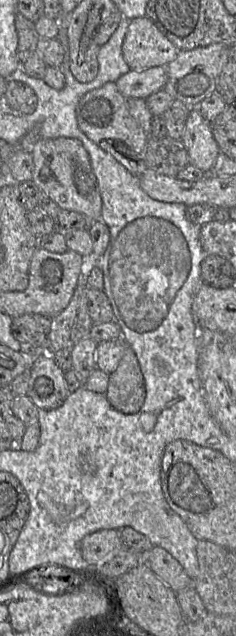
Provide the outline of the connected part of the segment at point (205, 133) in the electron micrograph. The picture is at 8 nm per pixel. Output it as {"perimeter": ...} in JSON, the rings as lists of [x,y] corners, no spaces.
{"perimeter":[[[197,108],[189,110],[181,141],[188,153],[189,164],[206,174],[211,174],[220,150],[214,139],[210,122]]]}

